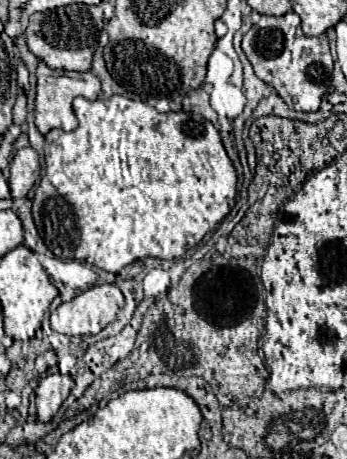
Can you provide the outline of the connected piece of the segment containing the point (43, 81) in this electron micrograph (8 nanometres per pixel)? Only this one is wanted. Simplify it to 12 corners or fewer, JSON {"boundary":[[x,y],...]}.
{"boundary":[[38,63],[36,129],[72,131],[72,99],[98,99],[90,71],[68,73]]}

